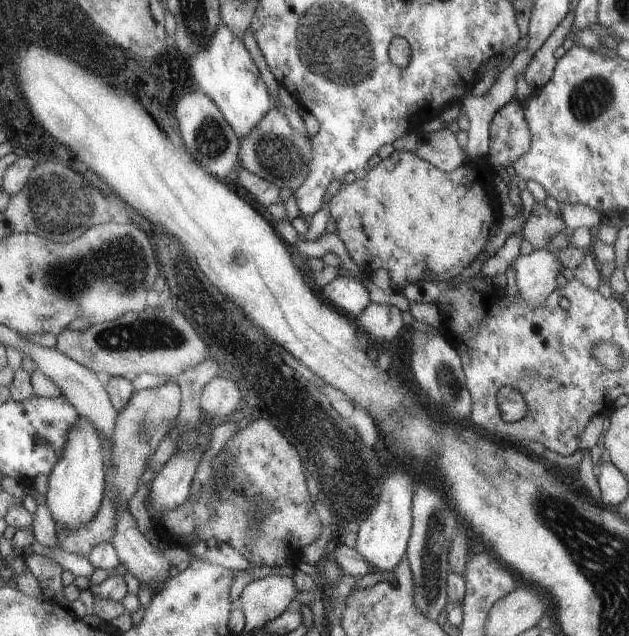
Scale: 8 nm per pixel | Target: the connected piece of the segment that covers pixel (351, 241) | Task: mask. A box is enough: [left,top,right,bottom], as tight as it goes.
[327,150,495,290]

